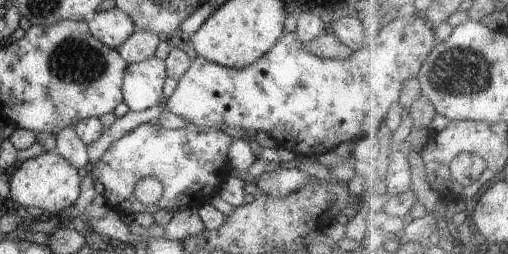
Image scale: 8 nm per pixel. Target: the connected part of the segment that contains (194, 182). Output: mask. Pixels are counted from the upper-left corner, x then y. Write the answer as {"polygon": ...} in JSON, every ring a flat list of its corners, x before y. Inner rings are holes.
{"polygon":[[147,122,127,132,119,140,114,141,105,151,101,159,92,163,93,179,100,181,104,190,106,205,119,214,153,214,159,209,176,212,184,207,196,205,196,195,204,187,221,186,231,169,225,166,230,145,234,142,226,132,201,127,188,122,177,129,166,129,153,122],[143,177,155,177,164,187,165,195,159,203,149,210,137,201,133,201,133,188]]}

